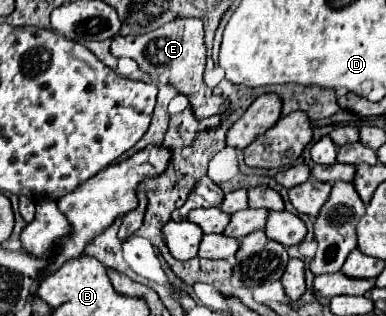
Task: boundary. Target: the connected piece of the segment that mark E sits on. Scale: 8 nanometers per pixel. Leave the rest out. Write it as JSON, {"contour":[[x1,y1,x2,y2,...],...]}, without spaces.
{"contour":[[181,18,173,20,153,32,147,32,143,36,115,36,111,42,111,54,115,58,131,58,139,64,139,68,151,76,159,76,163,72,171,72,169,82,177,88,177,92,185,94,189,98,191,110,197,120,223,114,229,106,229,102,217,94,213,94,211,88,203,84,203,68,205,68,205,44,203,44,203,22,199,18]]}

